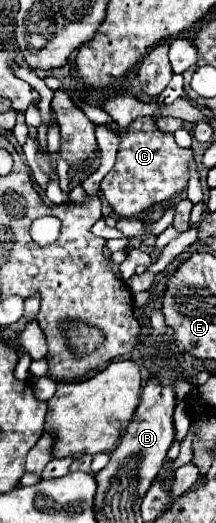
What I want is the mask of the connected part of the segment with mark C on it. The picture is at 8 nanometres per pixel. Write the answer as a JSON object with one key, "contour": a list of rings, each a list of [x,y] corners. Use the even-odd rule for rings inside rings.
{"contour":[[[138,117],[121,132],[117,162],[103,178],[101,192],[119,218],[137,218],[153,204],[169,200],[173,194],[187,188],[189,162],[193,160],[191,148],[179,148],[173,134],[155,130],[153,118]]]}

